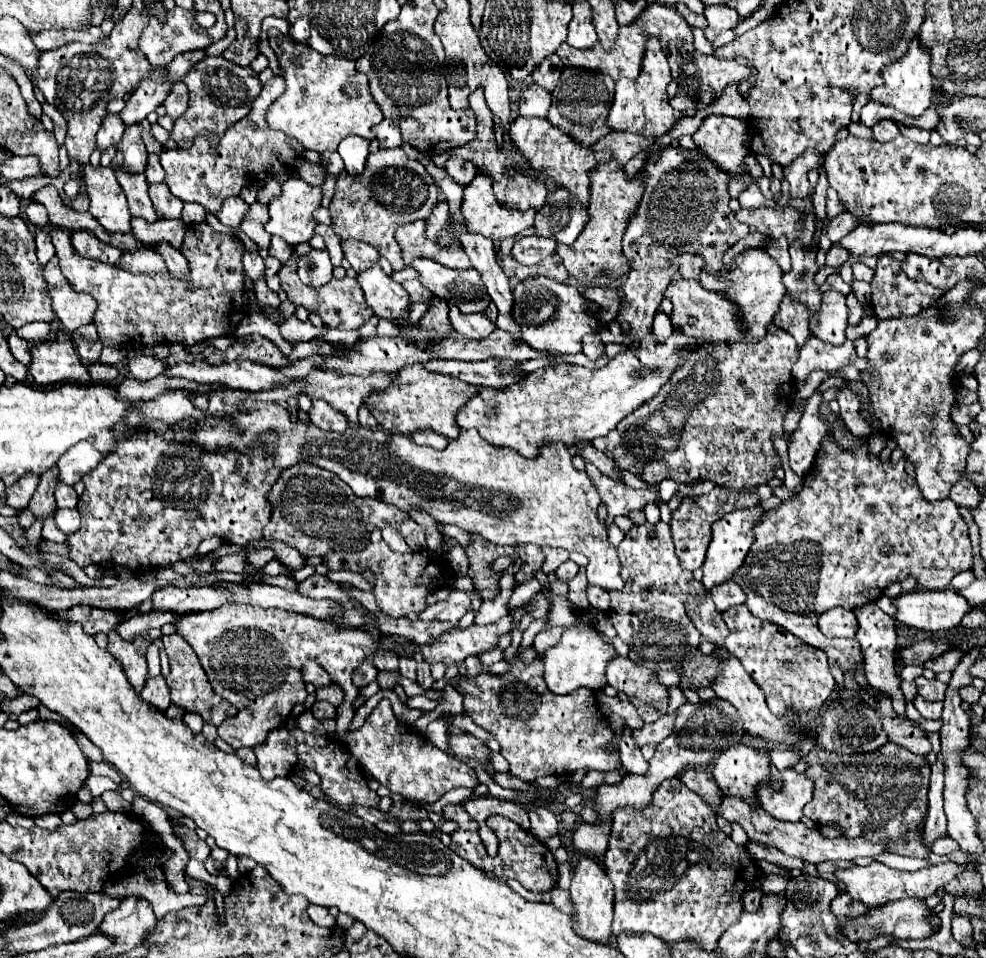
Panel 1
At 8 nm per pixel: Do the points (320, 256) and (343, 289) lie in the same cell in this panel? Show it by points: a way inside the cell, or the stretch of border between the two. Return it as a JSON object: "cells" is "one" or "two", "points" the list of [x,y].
{"cells":"two","points":[[300,256],[298,276],[305,285],[319,288],[331,282],[334,278]]}

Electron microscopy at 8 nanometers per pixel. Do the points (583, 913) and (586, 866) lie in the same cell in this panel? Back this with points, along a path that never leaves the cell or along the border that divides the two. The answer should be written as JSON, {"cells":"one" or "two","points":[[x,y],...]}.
{"cells":"one","points":[[587,889]]}

